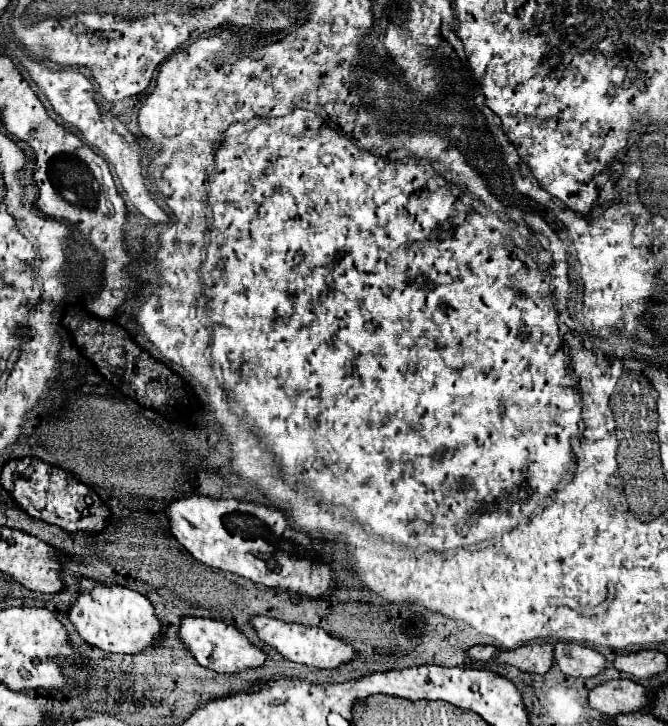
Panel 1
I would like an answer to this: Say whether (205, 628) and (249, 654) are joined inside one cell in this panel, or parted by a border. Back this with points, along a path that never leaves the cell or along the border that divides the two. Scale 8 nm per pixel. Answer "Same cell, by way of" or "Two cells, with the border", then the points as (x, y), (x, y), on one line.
Same cell, by way of (225, 644)

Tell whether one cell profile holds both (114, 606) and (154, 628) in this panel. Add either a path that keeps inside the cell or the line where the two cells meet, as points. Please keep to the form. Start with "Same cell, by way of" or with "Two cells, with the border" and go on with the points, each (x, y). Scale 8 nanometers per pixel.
Same cell, by way of (136, 609), (153, 626)

